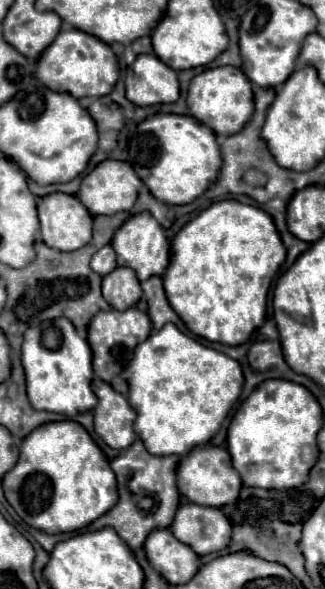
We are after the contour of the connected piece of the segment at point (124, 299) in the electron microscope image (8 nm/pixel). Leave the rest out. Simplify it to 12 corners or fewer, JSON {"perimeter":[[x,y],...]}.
{"perimeter":[[130,267],[102,277],[102,295],[118,311],[142,297]]}

